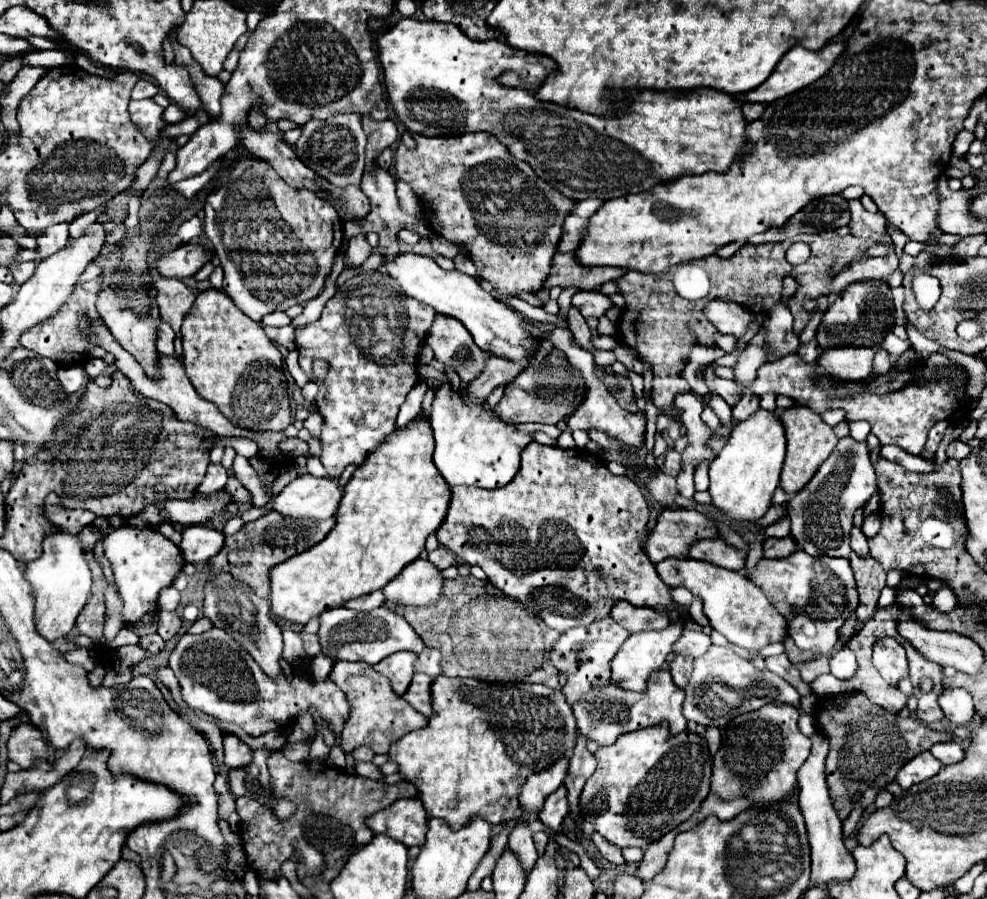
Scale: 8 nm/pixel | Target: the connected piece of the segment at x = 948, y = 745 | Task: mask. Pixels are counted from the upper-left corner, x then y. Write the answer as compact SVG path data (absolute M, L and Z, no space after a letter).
M946 741L946 743L936 743L930 747L930 753L942 761L942 765L952 765L958 763L964 757L964 749L956 741Z

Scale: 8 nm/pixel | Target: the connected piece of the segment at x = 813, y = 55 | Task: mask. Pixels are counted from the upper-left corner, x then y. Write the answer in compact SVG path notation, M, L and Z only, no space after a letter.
M832 41L828 45L824 45L820 51L808 51L804 47L792 47L776 65L776 69L772 71L772 75L756 89L752 89L748 95L740 95L740 101L756 101L756 103L772 103L780 97L786 97L798 89L808 87L810 83L814 83L816 79L820 79L822 75L826 75L830 71L830 67L836 63L836 59L846 51L846 43L842 41Z

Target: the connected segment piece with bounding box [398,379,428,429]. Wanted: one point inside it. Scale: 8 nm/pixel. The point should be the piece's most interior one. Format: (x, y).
(413, 404)

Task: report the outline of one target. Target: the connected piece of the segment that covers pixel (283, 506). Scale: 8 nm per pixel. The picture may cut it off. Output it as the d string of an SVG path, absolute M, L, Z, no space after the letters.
M306 475L286 485L272 499L272 509L278 511L282 517L320 523L336 513L340 497L342 489L334 483L334 479L318 479Z

